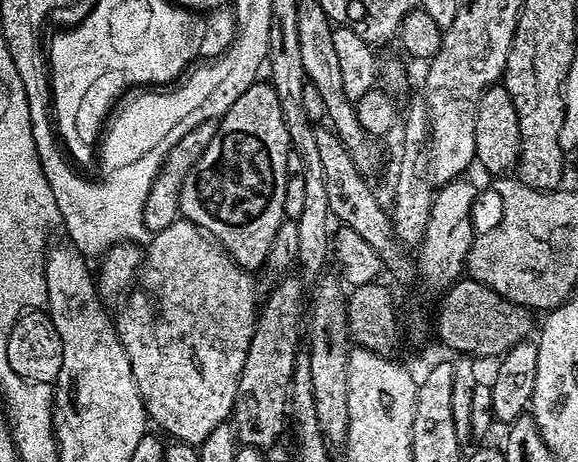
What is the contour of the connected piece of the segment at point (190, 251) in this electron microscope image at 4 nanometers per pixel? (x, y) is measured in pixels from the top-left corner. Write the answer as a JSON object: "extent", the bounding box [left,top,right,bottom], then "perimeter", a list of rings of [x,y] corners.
{"extent":[116,218,256,445],"perimeter":[[[178,218],[175,223],[168,225],[168,229],[157,232],[149,240],[144,251],[140,278],[136,286],[126,296],[121,304],[122,312],[116,315],[118,336],[128,353],[128,365],[132,365],[132,377],[136,377],[136,389],[140,389],[140,397],[146,406],[149,422],[159,427],[159,432],[167,431],[171,440],[179,443],[192,443],[200,445],[212,429],[231,418],[234,402],[238,396],[238,382],[240,373],[244,369],[244,357],[248,353],[248,345],[252,341],[252,333],[256,326],[256,299],[254,303],[254,283],[251,272],[242,270],[234,264],[234,259],[215,240],[211,239],[205,231],[184,218]]]}

